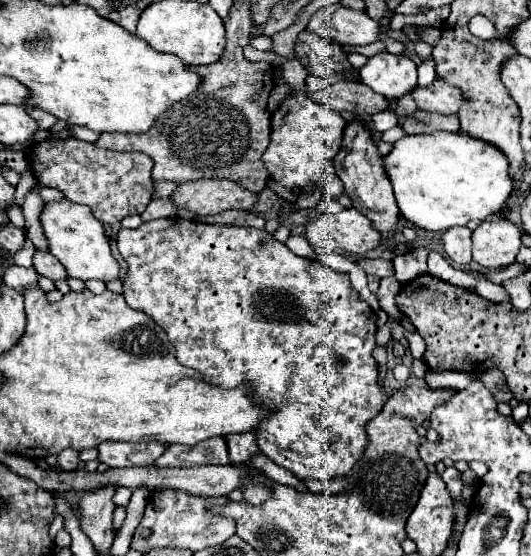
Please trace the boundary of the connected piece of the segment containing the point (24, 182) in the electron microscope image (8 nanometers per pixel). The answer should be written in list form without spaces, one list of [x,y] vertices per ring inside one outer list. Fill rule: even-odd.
[[[26,167],[26,171],[24,171],[24,175],[20,177],[20,183],[16,185],[16,203],[22,207],[22,201],[24,201],[24,195],[36,185],[38,181],[34,179],[34,175],[32,175],[32,171],[30,171],[30,167]]]

